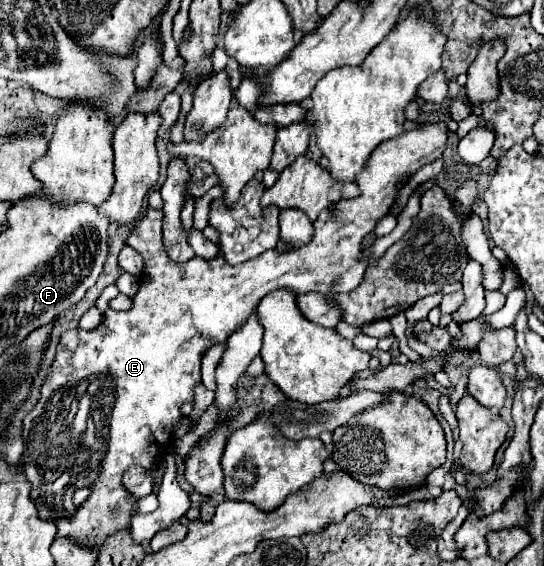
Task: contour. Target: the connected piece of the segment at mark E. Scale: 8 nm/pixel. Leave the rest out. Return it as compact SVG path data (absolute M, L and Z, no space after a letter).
M442 120L424 122L416 130L386 140L372 152L364 172L360 172L360 182L364 182L362 194L352 200L340 200L332 212L320 212L314 222L316 234L310 244L288 252L268 250L238 266L230 266L224 256L220 256L220 250L212 260L194 258L186 264L172 262L163 244L163 211L148 208L144 212L126 240L126 244L144 258L140 290L132 298L132 308L126 312L106 310L102 322L94 330L76 328L60 336L54 362L40 388L40 400L24 418L24 474L32 484L32 500L40 516L56 524L60 538L66 536L84 546L100 548L108 536L128 526L128 516L136 502L124 490L122 474L130 466L150 468L154 458L168 454L170 444L174 442L174 438L170 438L172 426L182 416L180 406L194 400L194 386L200 382L202 352L228 340L228 336L250 318L262 296L272 290L290 288L296 294L342 294L360 286L366 272L360 250L362 238L390 212L398 194L398 184L410 180L418 168L438 160L446 150L446 142L448 126Z

